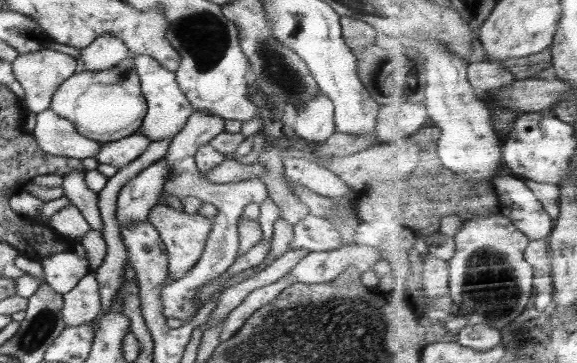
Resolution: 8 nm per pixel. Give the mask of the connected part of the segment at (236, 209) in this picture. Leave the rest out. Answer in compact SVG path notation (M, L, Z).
M194 110L187 119L185 127L175 137L171 139L171 146L164 157L169 168L169 178L163 188L162 200L159 204L165 204L165 199L171 195L178 199L193 196L203 203L209 202L217 207L217 214L212 219L212 231L207 239L204 252L201 254L199 265L203 278L212 280L216 276L221 276L237 260L239 251L238 225L243 209L249 204L261 204L267 199L267 190L261 179L251 179L237 183L216 184L207 182L199 173L195 164L195 157L199 147L208 144L212 138L219 135L224 130L224 120L200 110Z

